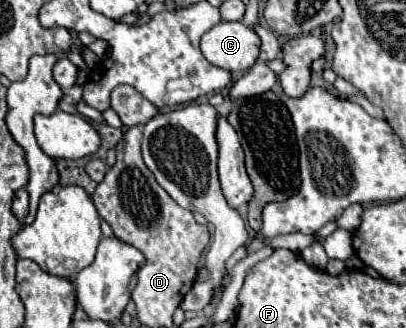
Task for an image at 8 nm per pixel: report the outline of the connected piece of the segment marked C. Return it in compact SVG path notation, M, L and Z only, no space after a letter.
M219 22L201 38L203 56L225 70L249 70L259 56L259 36L243 22Z

